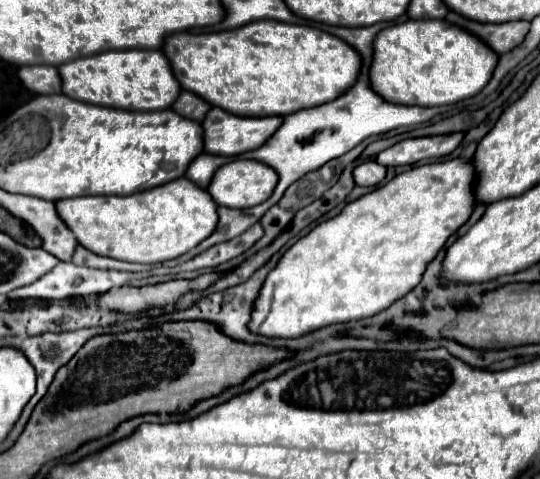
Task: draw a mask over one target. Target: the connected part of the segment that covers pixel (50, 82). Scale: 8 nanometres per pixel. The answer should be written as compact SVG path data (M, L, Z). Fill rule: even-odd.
M22 66L18 70L24 86L36 94L60 94L62 78L56 66Z

